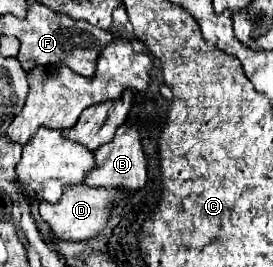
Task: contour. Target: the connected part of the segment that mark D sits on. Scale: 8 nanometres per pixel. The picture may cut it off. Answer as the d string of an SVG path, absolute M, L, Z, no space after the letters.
M68 185L68 189L64 189L64 195L58 203L52 205L40 201L40 217L52 229L52 235L60 237L60 241L86 241L90 237L96 237L100 229L106 225L112 205L114 205L114 193L110 189Z

